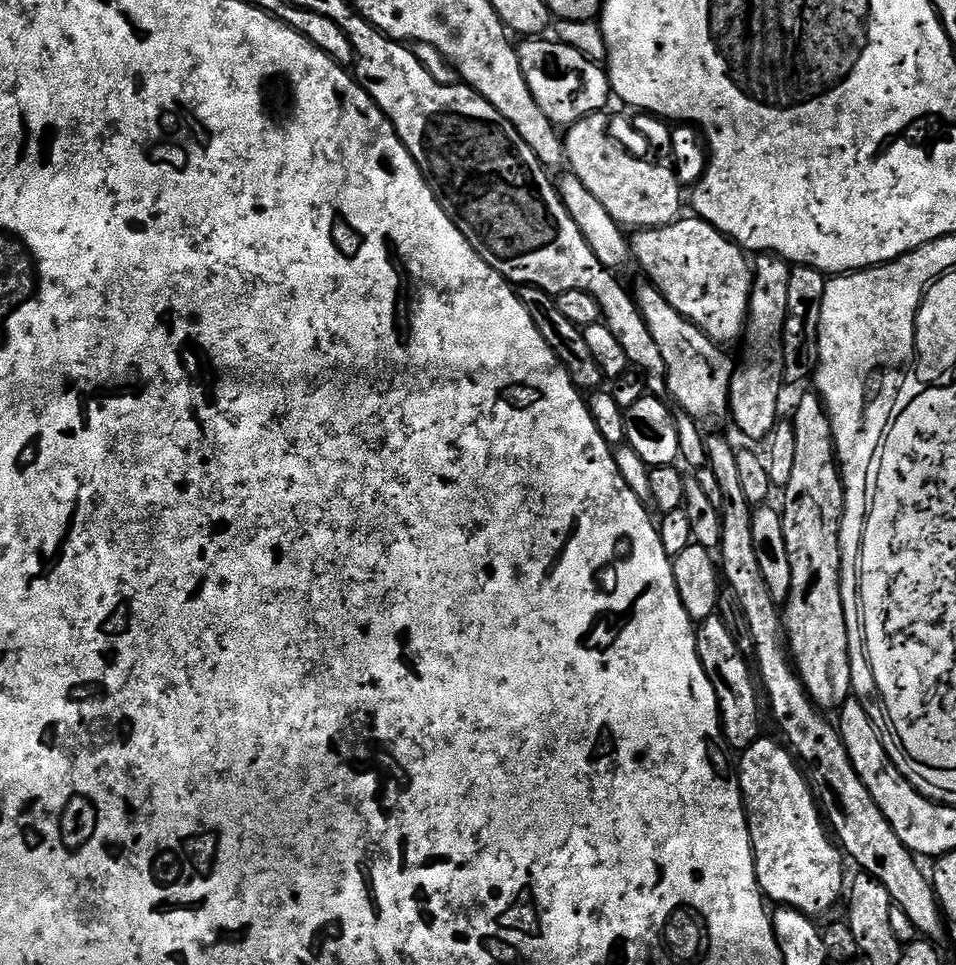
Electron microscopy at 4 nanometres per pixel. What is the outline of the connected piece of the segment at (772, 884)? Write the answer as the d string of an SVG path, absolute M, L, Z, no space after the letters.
M779 739L776 740L756 740L748 748L743 749L741 756L744 757L741 758L740 764L738 760L740 793L744 795L744 813L748 816L748 829L752 835L756 883L771 903L773 900L773 905L796 908L808 917L816 918L819 912L832 907L839 896L841 899L845 895L846 860L826 827L825 817L813 793L812 785L808 783L807 775L802 771L795 755Z

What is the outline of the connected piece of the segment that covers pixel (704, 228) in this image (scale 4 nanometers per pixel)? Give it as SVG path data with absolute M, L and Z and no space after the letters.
M677 218L661 228L639 229L630 240L632 260L640 263L648 275L647 283L654 285L682 318L702 329L715 344L737 343L748 322L753 273L749 257L710 222L684 219Z

